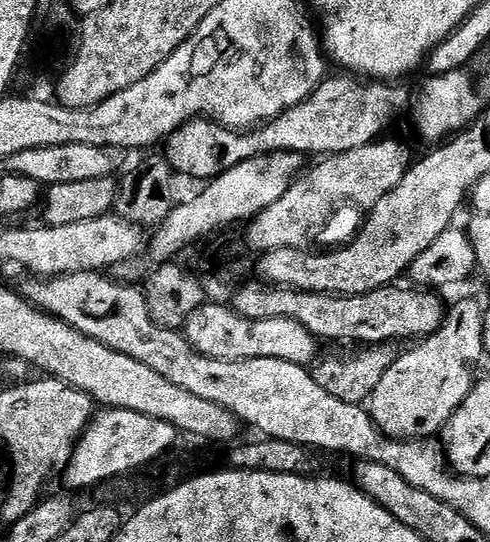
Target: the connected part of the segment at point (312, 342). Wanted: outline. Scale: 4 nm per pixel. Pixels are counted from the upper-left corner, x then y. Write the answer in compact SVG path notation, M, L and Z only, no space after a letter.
M205 303L188 317L182 334L202 355L210 359L282 359L295 365L311 366L317 360L318 339L294 319L250 319L225 305Z

